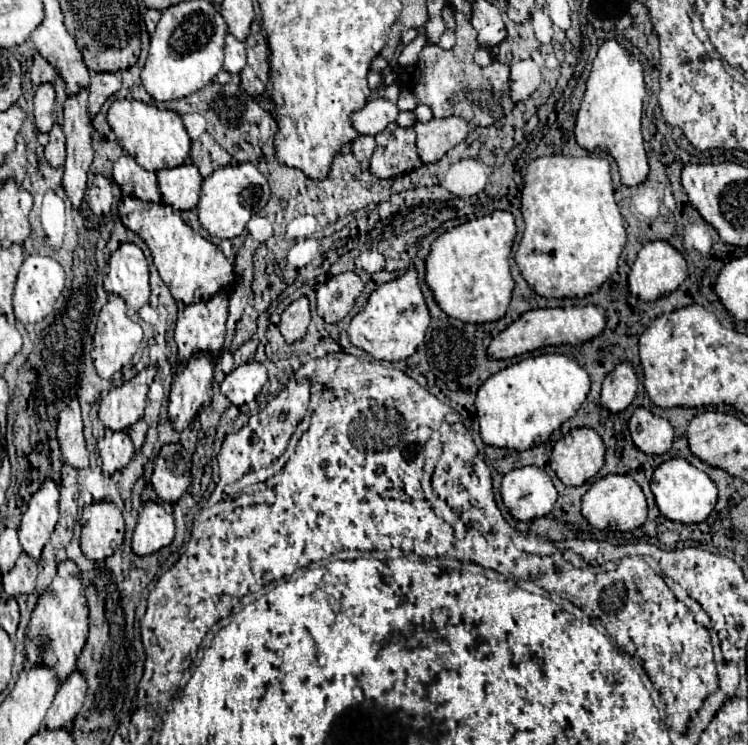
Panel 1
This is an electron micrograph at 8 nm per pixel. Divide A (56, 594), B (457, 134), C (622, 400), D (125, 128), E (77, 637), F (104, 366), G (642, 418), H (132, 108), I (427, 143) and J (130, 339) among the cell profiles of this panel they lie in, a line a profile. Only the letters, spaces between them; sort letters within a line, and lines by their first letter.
A E
B I
C
D H
F J
G

